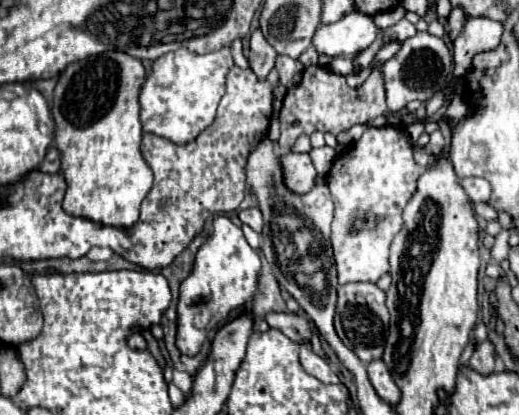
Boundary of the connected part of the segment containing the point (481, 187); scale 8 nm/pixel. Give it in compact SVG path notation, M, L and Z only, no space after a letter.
M463 178L461 186L473 202L487 202L491 196L491 186L485 178Z

